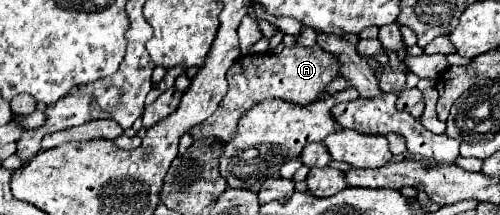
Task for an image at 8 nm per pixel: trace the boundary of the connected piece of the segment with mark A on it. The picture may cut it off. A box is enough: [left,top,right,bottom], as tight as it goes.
[189,46,341,142]

